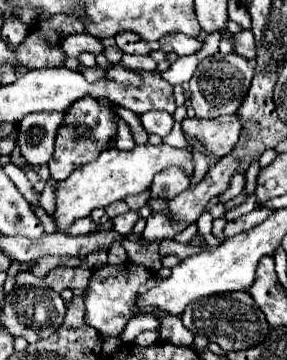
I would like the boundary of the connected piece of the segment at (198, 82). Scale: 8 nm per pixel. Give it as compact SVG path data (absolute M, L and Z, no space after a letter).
M231 52L231 54L215 54L205 58L189 86L191 86L191 106L195 110L197 118L217 118L223 114L235 114L243 102L243 96L247 96L247 88L251 86L251 76L253 76L253 64L249 64L243 56Z

